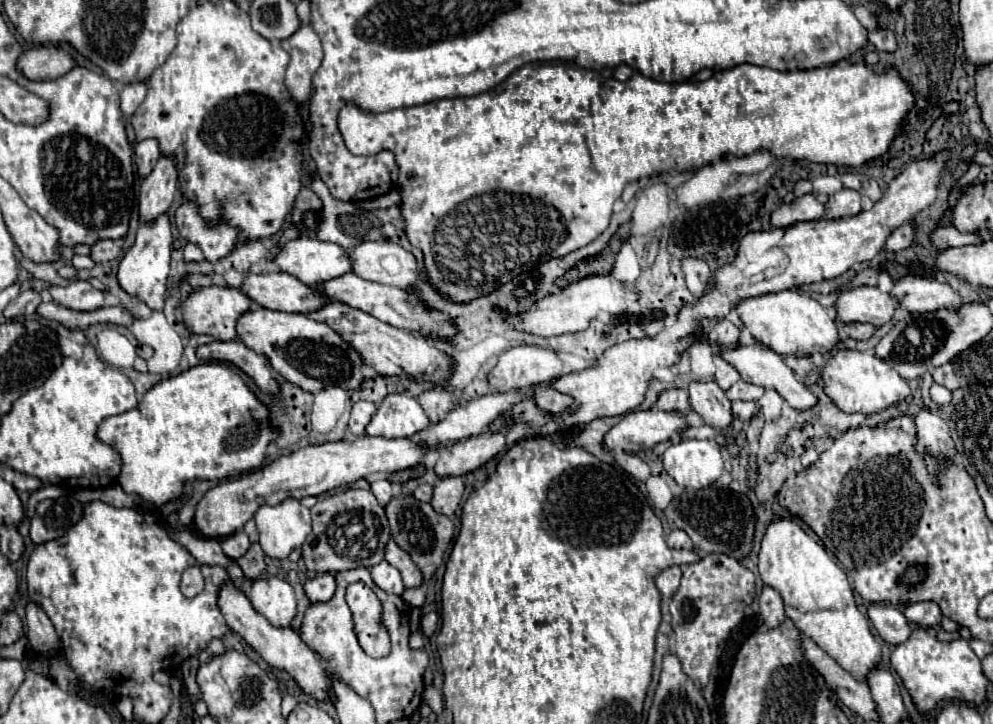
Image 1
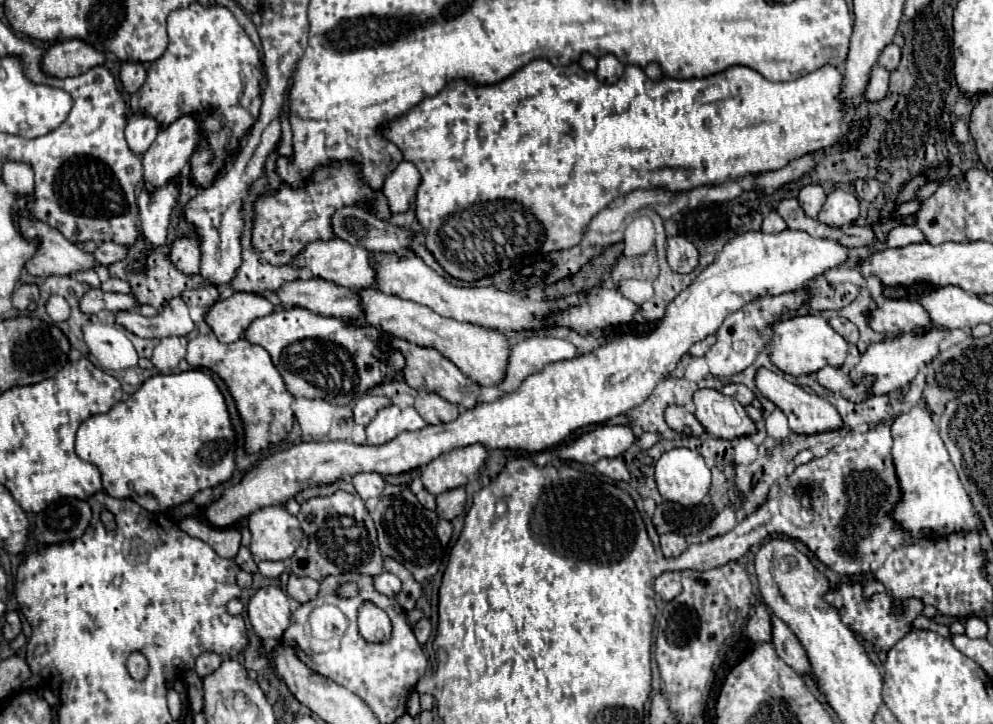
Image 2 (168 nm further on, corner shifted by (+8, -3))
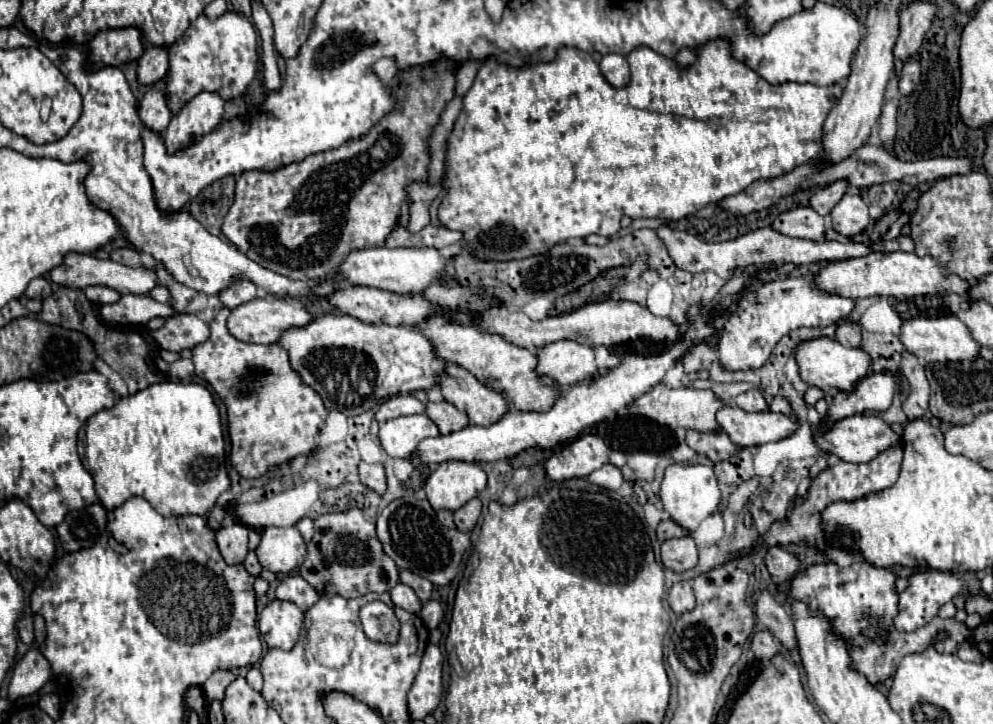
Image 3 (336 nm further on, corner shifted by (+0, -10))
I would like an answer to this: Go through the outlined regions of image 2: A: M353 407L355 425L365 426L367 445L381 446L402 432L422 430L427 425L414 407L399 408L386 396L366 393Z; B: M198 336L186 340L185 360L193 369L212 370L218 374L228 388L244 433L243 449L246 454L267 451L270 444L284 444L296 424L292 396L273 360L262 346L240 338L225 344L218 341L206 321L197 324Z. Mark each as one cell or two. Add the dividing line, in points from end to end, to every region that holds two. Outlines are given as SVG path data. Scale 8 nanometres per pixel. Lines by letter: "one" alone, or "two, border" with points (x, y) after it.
A: two, border (391, 403), (383, 407), (365, 427)
B: one

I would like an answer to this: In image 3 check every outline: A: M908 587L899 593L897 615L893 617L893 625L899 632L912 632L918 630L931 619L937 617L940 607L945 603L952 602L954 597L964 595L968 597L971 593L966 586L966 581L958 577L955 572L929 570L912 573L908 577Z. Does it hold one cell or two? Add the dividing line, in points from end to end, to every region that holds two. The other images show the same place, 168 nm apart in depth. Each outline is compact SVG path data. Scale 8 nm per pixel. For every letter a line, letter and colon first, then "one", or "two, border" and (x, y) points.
A: one

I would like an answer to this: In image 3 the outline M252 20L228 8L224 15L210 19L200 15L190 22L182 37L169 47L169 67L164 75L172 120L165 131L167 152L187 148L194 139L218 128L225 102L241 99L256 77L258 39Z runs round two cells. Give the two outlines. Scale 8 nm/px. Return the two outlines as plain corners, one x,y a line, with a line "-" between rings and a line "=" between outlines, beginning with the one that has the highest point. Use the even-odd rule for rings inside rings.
228,8
224,15
217,19
210,19
206,15
200,15
190,22
189,27
184,31
182,37
169,47
169,67
164,75
165,92
168,97
169,109
172,115
176,115
182,110
183,104
188,103
198,95
198,92
217,92
224,102
231,102
241,99
246,93
248,86
252,84
256,77
258,57
258,39
256,38
256,28
252,20
237,11
=
198,92
172,116
168,128
163,131
167,152
183,150
194,143
194,139
215,131
223,120
224,109
225,102
217,92

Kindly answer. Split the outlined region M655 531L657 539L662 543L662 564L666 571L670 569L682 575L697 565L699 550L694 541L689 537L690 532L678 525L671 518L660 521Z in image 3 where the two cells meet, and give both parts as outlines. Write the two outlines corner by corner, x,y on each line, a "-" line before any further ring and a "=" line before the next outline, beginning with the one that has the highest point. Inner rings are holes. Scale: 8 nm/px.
671,518
664,519
660,521
659,524
655,532
660,543
668,539
687,537
690,534
687,529
678,525
678,523
674,522
=
679,537
662,542
662,564
666,571
670,569
682,575
697,565
699,561
699,550
691,537

